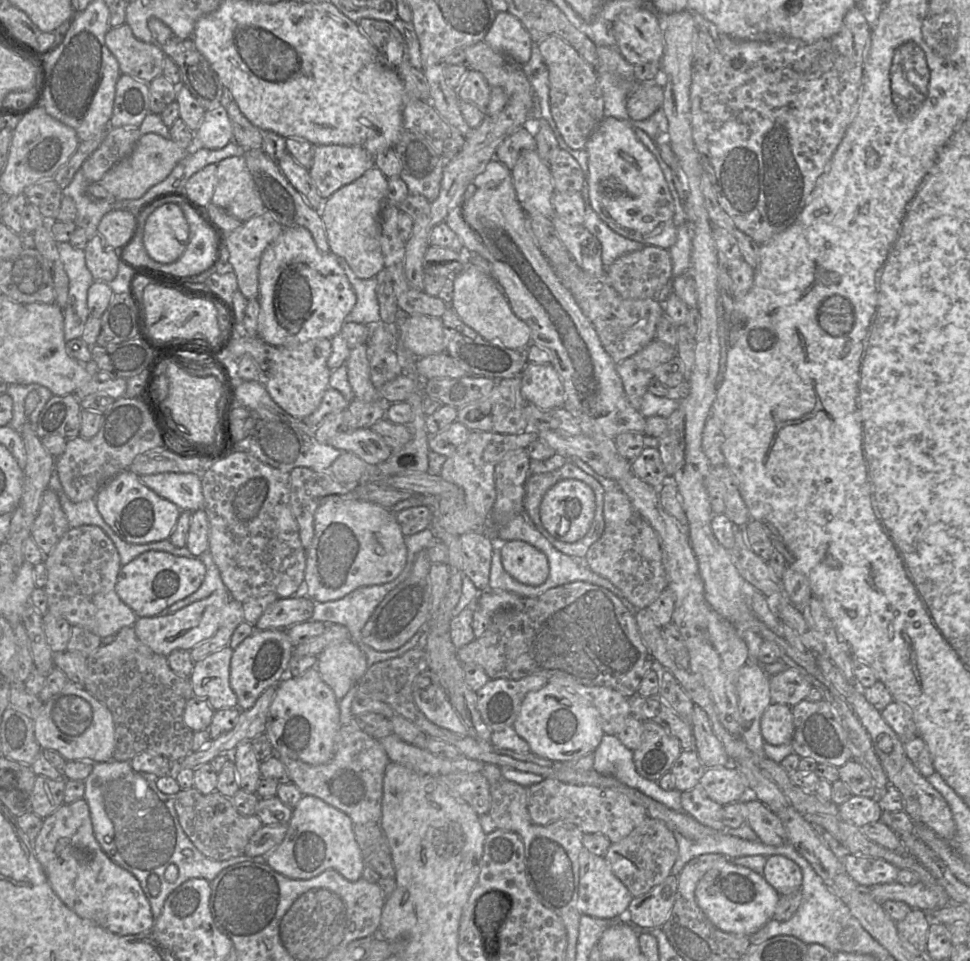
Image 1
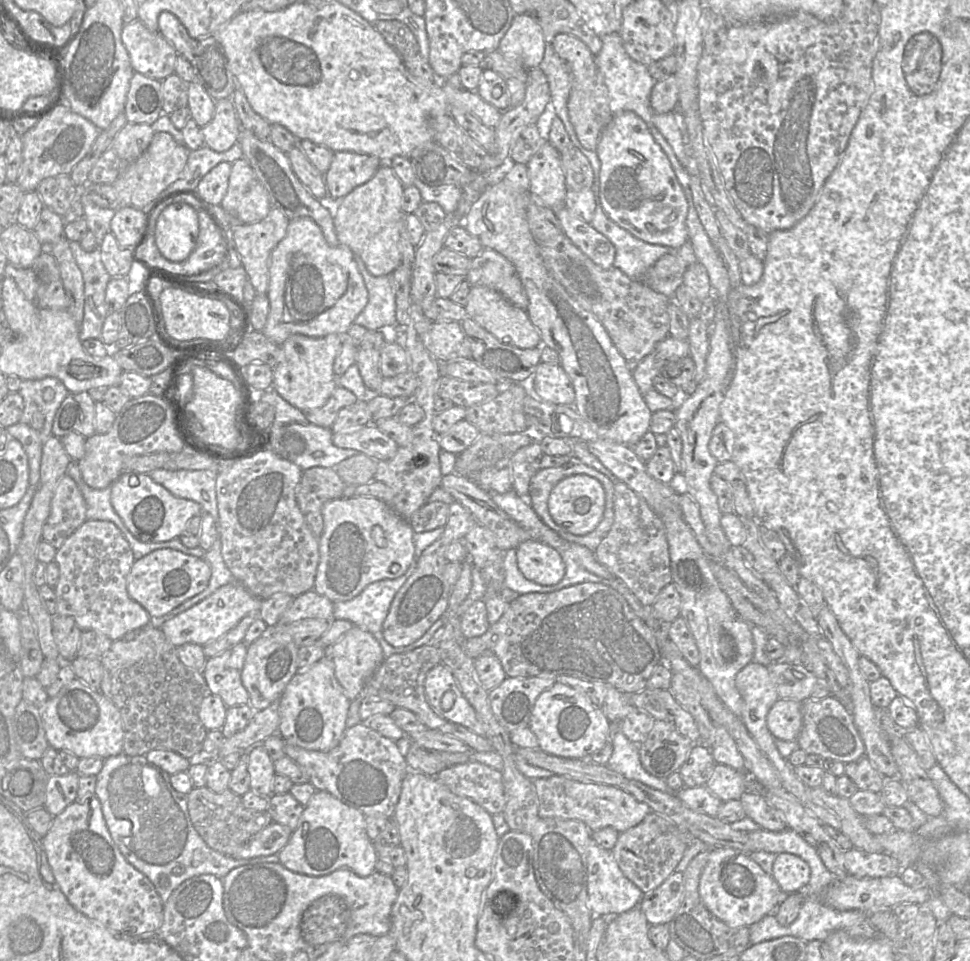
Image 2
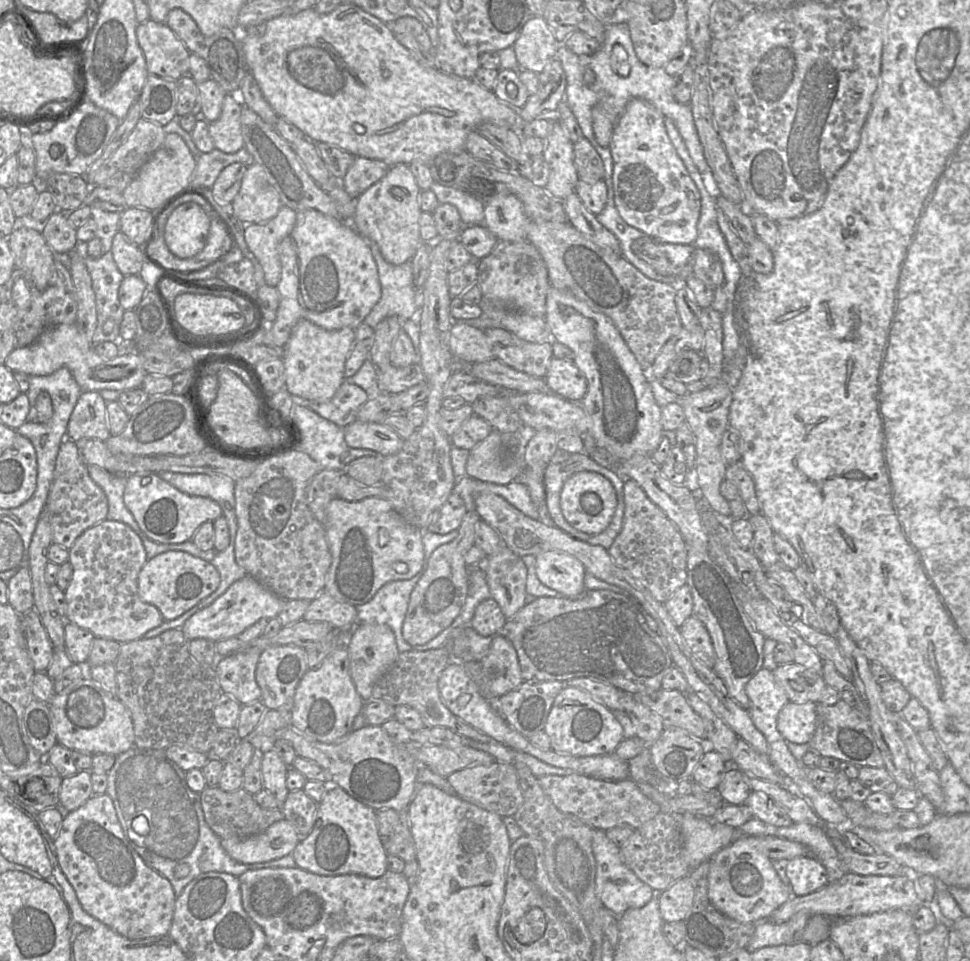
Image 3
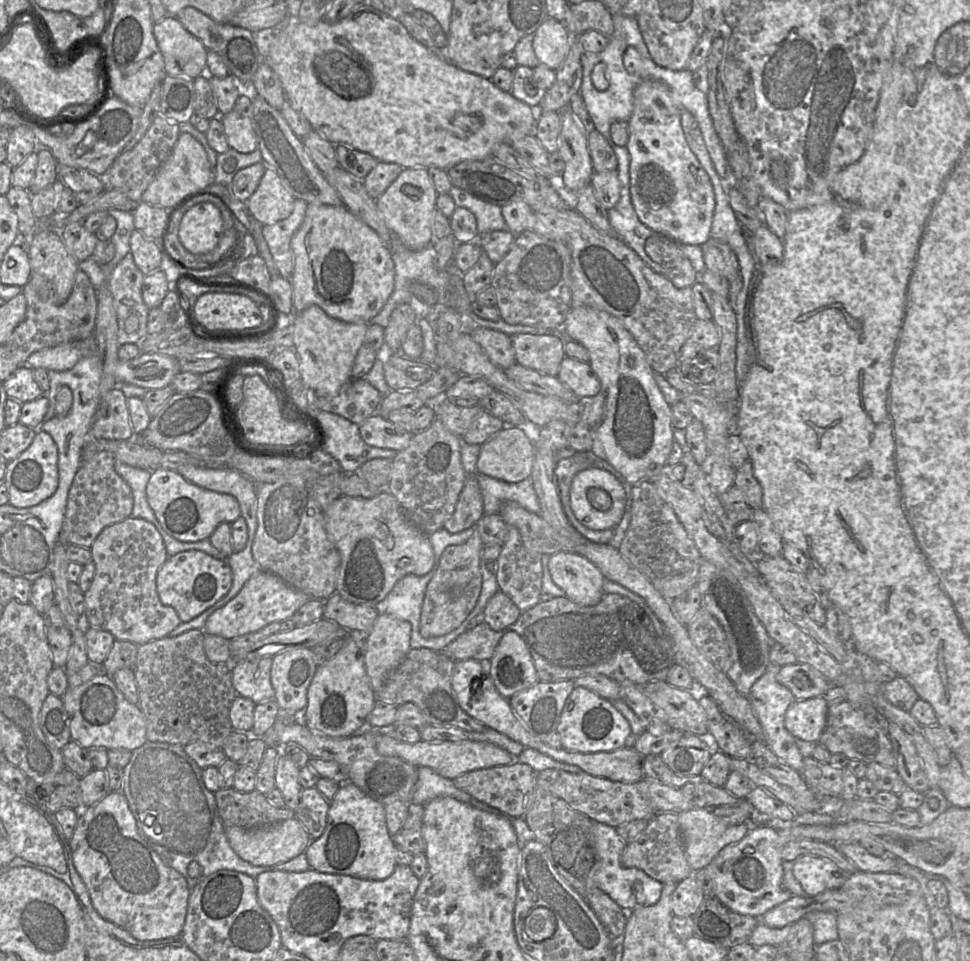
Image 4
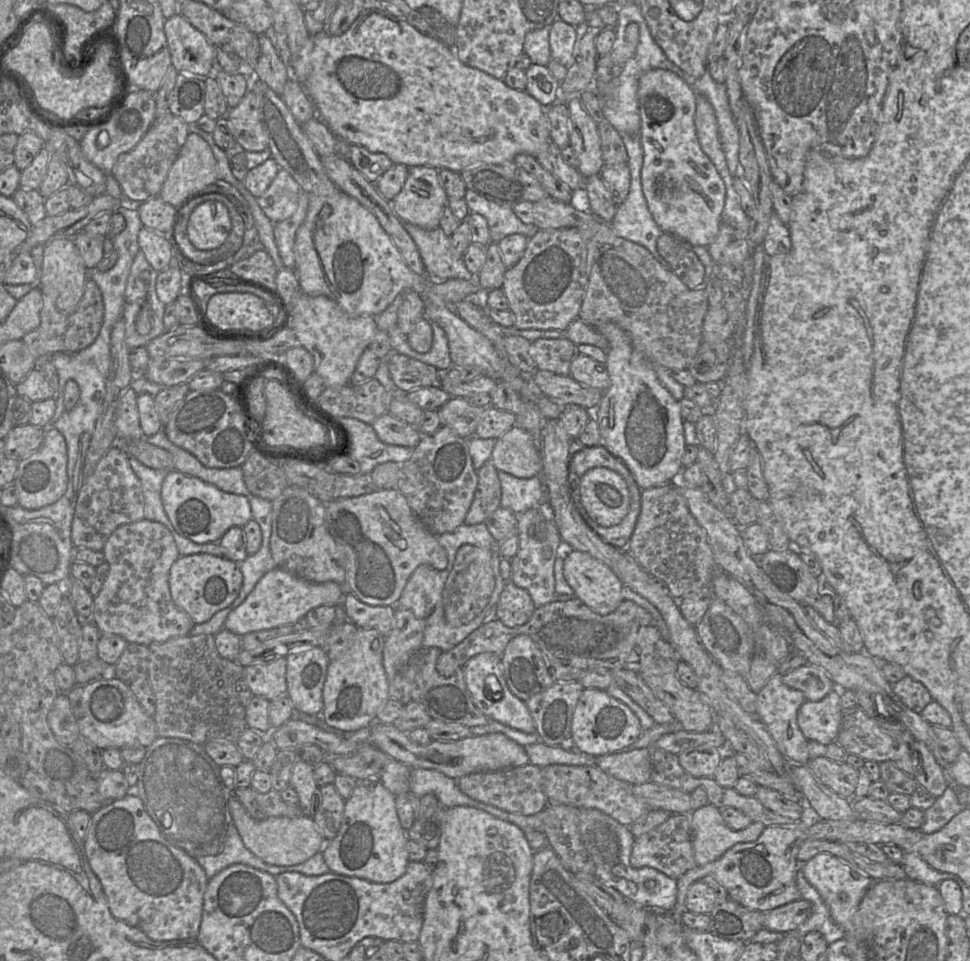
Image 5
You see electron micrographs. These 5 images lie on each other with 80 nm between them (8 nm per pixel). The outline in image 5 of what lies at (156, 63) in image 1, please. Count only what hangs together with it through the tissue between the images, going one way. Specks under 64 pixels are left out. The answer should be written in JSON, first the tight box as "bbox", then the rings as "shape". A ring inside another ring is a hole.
{"bbox":[164,14,217,75],"shape":[[[175,14],[166,19],[164,32],[172,67],[179,74],[213,75],[217,47],[201,31],[182,15]]]}

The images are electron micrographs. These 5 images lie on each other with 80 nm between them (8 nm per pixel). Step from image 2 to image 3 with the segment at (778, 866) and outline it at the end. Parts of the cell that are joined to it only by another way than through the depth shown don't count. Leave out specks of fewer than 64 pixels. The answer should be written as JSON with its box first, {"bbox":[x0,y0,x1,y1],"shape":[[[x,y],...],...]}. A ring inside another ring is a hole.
{"bbox":[785,855,829,896],"shape":[[[812,855],[788,860],[785,874],[794,896],[813,893],[829,883],[825,867]]]}

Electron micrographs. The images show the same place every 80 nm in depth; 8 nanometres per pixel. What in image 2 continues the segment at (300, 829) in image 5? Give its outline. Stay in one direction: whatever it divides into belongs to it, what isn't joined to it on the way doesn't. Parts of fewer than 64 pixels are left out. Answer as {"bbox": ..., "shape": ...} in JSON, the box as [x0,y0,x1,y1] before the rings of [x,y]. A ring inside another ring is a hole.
{"bbox":[229,822,292,859],"shape":[[[273,822],[229,856],[251,859],[278,854],[289,841],[292,831],[285,825]]]}

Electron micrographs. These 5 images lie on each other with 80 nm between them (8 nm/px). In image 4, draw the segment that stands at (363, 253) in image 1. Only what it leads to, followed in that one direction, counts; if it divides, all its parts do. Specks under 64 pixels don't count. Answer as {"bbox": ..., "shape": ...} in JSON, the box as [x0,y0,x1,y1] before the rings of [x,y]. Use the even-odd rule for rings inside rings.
{"bbox":[375,168,438,251],"shape":[[[403,168],[393,183],[375,199],[387,227],[410,251],[432,244],[432,219],[436,211],[438,192],[429,175],[428,168]]]}

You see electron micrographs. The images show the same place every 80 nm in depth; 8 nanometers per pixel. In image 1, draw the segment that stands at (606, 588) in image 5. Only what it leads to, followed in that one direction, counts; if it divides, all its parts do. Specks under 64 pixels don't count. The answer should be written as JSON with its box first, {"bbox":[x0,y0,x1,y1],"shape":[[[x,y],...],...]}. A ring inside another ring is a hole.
{"bbox":[496,540,548,586],"shape":[[[520,540],[499,541],[496,547],[503,568],[517,581],[539,586],[548,579],[548,559],[536,547]]]}

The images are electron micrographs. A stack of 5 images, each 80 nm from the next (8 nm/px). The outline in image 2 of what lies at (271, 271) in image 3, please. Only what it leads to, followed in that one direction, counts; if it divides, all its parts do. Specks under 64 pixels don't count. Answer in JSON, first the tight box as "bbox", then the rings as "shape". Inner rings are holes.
{"bbox":[231,209,290,294],"shape":[[[272,209],[265,219],[240,225],[231,233],[241,266],[258,294],[267,294],[271,253],[286,236],[290,221],[281,211]]]}

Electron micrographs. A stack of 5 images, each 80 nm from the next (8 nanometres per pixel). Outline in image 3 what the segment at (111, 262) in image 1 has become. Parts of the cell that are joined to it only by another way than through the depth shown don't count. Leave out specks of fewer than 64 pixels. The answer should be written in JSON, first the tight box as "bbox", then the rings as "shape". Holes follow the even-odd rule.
{"bbox":[110,231,151,276],"shape":[[[120,231],[113,238],[110,252],[124,276],[138,275],[145,261],[151,263],[146,242],[134,244]]]}

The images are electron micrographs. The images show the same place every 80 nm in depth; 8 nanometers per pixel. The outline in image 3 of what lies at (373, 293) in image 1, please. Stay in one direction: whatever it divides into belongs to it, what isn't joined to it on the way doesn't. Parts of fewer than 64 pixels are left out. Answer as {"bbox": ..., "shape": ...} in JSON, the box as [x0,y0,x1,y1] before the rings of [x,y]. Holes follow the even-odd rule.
{"bbox":[363,242,420,330],"shape":[[[370,242],[377,263],[381,298],[363,323],[373,330],[384,319],[397,316],[403,321],[415,318],[420,307],[420,290],[414,285],[411,263],[392,265],[382,257],[377,245]]]}

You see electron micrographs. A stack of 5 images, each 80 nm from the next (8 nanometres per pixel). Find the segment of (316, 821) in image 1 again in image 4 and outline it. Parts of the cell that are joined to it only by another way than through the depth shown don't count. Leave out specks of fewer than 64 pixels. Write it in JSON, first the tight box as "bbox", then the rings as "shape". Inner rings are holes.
{"bbox":[304,783,397,880],"shape":[[[341,783],[330,801],[324,832],[312,840],[304,855],[310,869],[366,880],[384,880],[397,867],[397,848],[388,832],[385,806],[366,796],[352,783]]]}

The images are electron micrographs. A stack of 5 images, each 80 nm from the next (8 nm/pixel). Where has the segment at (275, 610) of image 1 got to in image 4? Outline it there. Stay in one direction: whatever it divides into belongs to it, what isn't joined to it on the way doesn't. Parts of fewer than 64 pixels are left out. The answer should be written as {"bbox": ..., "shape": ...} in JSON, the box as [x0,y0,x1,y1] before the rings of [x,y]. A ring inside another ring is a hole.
{"bbox":[323,594,379,632],"shape":[[[333,594],[324,601],[323,618],[335,621],[341,628],[351,632],[367,632],[379,616],[375,606],[354,604],[343,599],[339,594]]]}

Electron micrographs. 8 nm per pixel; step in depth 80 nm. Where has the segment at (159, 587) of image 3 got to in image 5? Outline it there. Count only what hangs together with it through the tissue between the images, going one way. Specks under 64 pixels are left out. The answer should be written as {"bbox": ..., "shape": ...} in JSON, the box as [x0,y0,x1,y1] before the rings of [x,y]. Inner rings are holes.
{"bbox":[169,553,243,624],"shape":[[[208,553],[180,555],[169,573],[172,600],[187,613],[194,624],[206,622],[216,612],[230,606],[237,598],[242,582],[243,576],[237,562]]]}

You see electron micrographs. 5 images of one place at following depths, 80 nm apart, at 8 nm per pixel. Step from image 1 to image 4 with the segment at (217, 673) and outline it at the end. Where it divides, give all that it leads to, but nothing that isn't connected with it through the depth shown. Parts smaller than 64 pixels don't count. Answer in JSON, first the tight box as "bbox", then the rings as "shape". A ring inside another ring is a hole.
{"bbox":[231,658,274,703],"shape":[[[272,658],[233,661],[231,680],[238,697],[255,703],[274,699],[271,682]]]}

